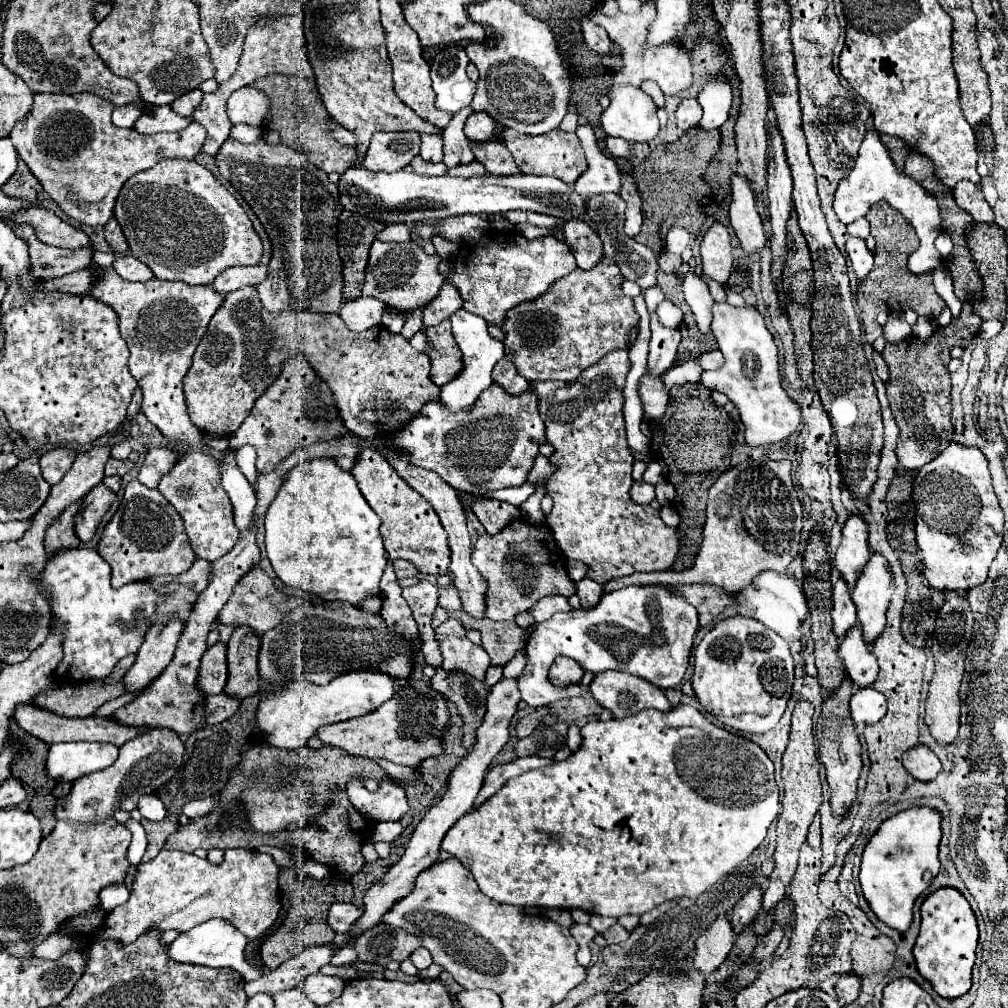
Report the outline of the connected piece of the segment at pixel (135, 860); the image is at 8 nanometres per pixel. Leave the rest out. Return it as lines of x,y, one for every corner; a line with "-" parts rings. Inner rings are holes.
133,818
127,820
127,828
129,828
131,834
133,834
133,840
131,840
129,848
127,848
127,860
129,860
129,864
139,864
141,858
143,858
143,854
145,854
145,848
147,848
145,830
143,830
143,826
141,826
137,820
133,820

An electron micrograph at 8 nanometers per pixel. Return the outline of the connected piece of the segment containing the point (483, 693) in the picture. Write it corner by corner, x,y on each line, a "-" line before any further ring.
437,668
435,676
431,678
431,688
435,692
441,692
445,700
451,700
457,706
463,718
461,744
465,748
471,748
471,744
475,742
475,732
485,716
487,690
483,688
483,682
471,680
461,672
453,672
445,676
443,668

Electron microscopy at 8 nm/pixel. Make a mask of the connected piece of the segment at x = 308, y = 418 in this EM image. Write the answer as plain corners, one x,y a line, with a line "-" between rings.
297,354
283,364
279,378
257,398
251,414
239,426
239,430
229,438
233,450
251,444
257,450
257,472
271,472
279,460
289,456
293,450
319,442
331,440
349,432
339,418
339,410
333,402
329,386
313,372
305,354

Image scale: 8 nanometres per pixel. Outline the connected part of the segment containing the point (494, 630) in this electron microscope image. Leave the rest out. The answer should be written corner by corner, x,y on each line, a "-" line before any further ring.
463,610
451,612
450,616
461,620
463,626
469,626
481,632
483,648
491,656
493,666
505,666
515,656
517,650
525,648
531,634
531,628
519,628
515,622
495,622
489,618
471,620
471,616
463,614

